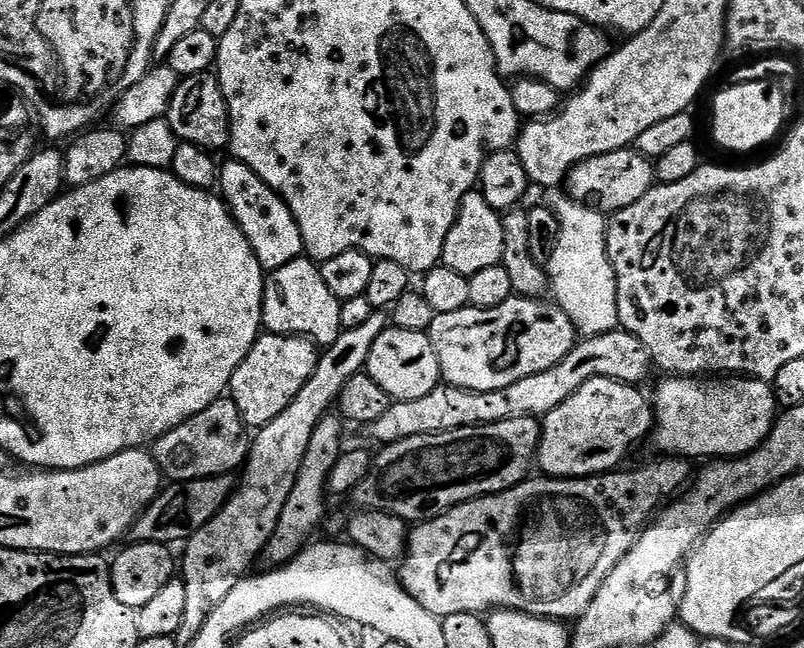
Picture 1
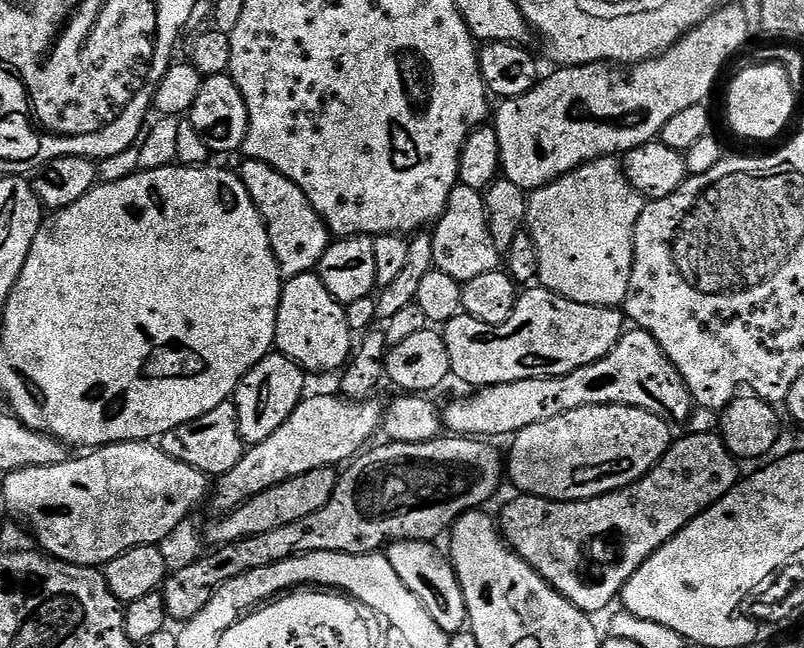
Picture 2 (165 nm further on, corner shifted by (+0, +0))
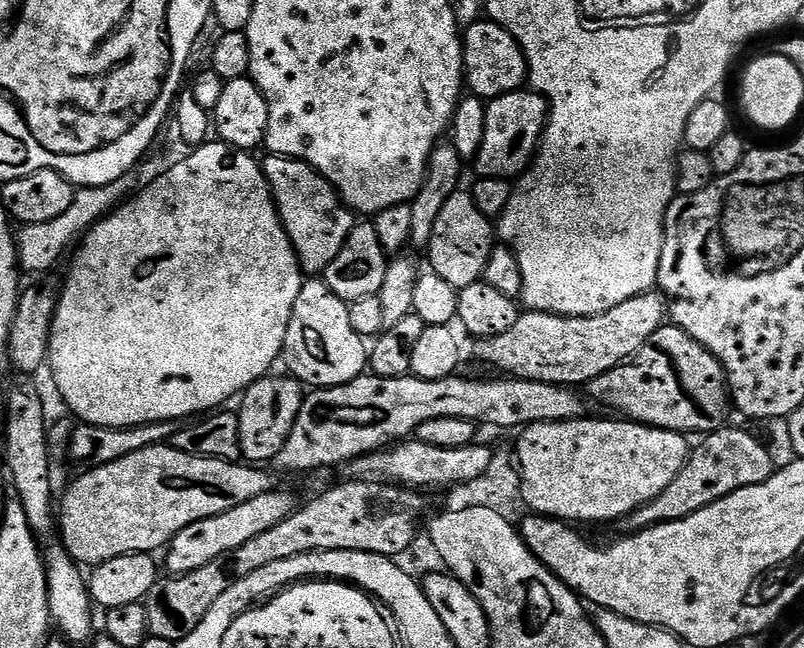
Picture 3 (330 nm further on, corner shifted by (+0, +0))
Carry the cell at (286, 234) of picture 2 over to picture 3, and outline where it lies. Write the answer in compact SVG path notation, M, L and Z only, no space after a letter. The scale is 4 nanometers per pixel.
M265 155L262 160L264 177L272 191L282 226L298 254L300 268L309 277L319 277L338 258L338 250L346 246L346 238L356 229L357 213L345 204L335 186L318 170L293 156Z

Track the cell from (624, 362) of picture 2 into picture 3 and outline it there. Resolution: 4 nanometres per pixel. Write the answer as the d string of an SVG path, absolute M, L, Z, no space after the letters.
M671 322L650 334L646 346L642 346L642 350L638 350L632 359L625 360L623 364L591 380L586 385L586 392L593 401L598 400L614 408L618 411L616 413L629 421L681 434L717 432L719 428L725 427L727 420L724 419L728 416L728 408L730 412L730 393L724 367L718 362L718 358L714 358L714 354L710 354L710 350L706 350L706 346L694 342L694 338L686 334L686 330Z

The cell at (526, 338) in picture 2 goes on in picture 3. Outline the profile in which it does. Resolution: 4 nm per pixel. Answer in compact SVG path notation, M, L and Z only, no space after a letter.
M659 291L643 292L640 296L622 302L622 306L614 306L614 310L606 310L593 316L559 316L553 312L525 311L506 330L506 334L485 336L479 341L476 356L484 364L492 368L501 368L501 373L518 380L537 380L551 384L567 384L569 386L586 386L594 378L606 374L610 369L632 359L642 346L666 323L666 300Z

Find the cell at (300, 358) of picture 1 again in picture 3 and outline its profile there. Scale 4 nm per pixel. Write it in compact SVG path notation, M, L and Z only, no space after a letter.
M269 374L255 380L239 401L240 418L240 454L245 461L256 466L264 466L275 461L276 456L286 446L290 438L290 430L294 430L294 422L298 418L300 408L304 405L305 389L299 380L291 375L276 376Z

